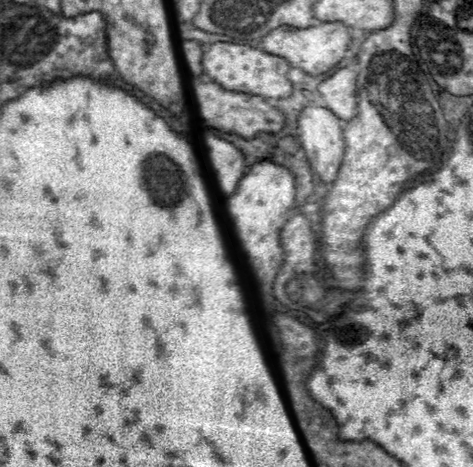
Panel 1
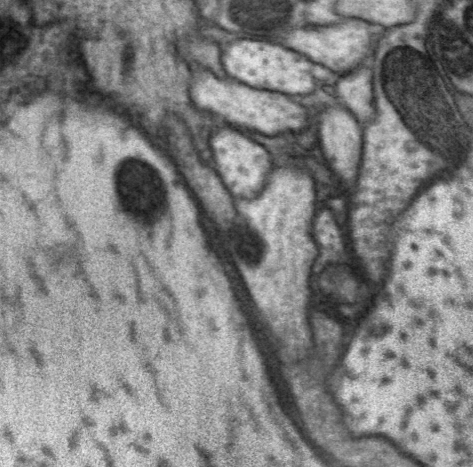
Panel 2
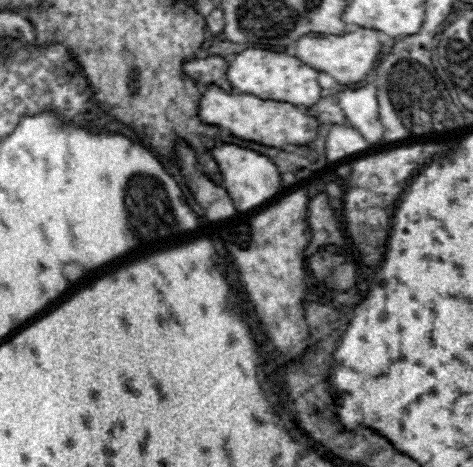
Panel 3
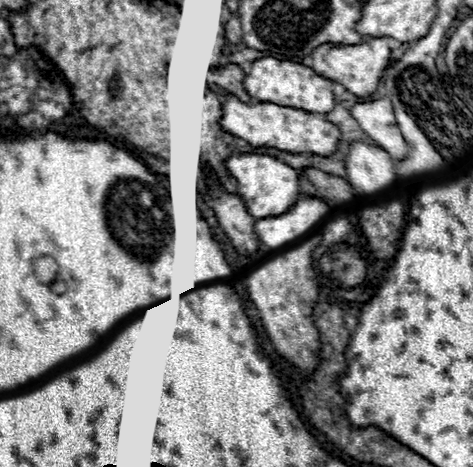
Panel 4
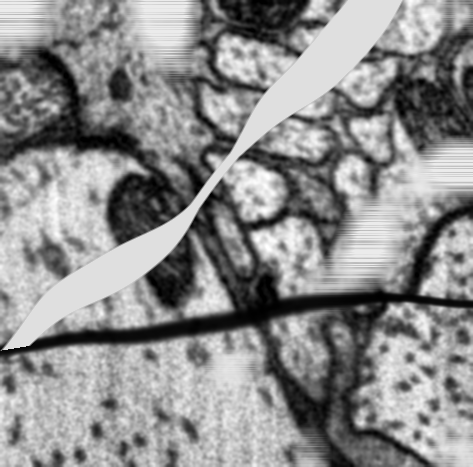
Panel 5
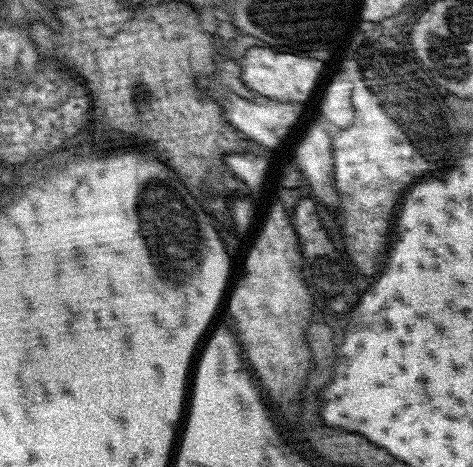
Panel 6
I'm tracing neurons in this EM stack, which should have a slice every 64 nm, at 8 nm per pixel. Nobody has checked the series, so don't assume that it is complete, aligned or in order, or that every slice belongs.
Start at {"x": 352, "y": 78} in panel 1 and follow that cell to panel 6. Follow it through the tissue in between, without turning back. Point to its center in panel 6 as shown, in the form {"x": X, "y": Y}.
{"x": 333, "y": 100}

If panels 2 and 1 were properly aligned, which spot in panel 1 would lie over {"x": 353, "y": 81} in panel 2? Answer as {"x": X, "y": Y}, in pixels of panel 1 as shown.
{"x": 335, "y": 85}

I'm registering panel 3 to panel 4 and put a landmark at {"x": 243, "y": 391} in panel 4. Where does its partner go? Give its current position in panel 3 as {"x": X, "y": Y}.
{"x": 235, "y": 400}

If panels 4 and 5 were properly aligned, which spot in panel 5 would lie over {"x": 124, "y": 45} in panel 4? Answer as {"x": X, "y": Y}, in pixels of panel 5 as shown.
{"x": 126, "y": 32}

